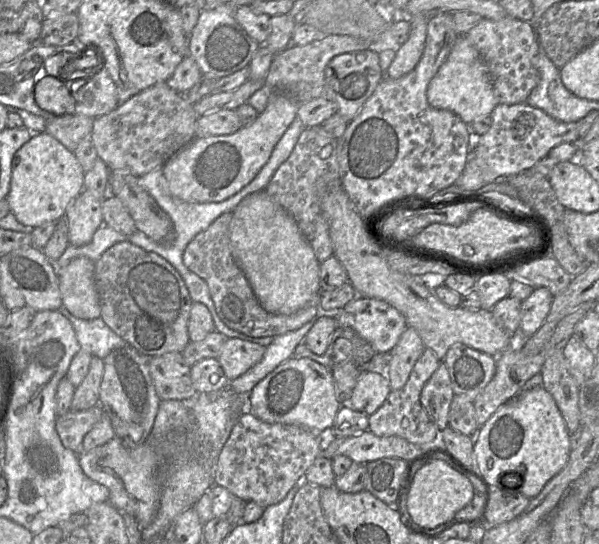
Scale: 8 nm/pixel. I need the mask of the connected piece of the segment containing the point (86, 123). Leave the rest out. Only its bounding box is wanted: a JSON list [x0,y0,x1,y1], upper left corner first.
[45,114,94,152]

